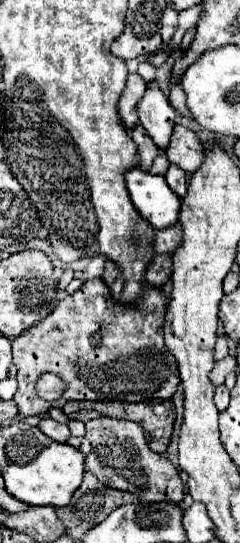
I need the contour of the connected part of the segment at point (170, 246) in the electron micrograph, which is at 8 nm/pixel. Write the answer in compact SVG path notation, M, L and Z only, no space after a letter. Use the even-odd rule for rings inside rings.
M172 227L170 231L158 231L154 249L158 255L174 255L174 251L182 245L182 227Z

